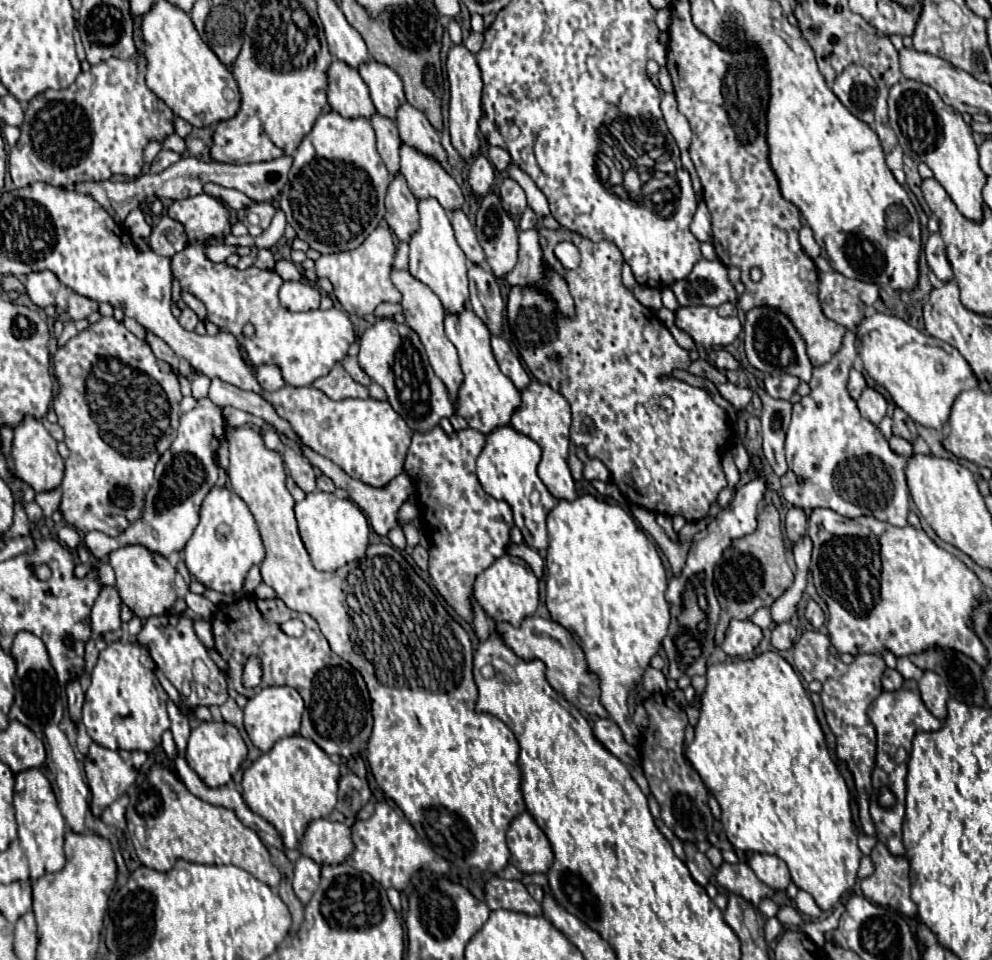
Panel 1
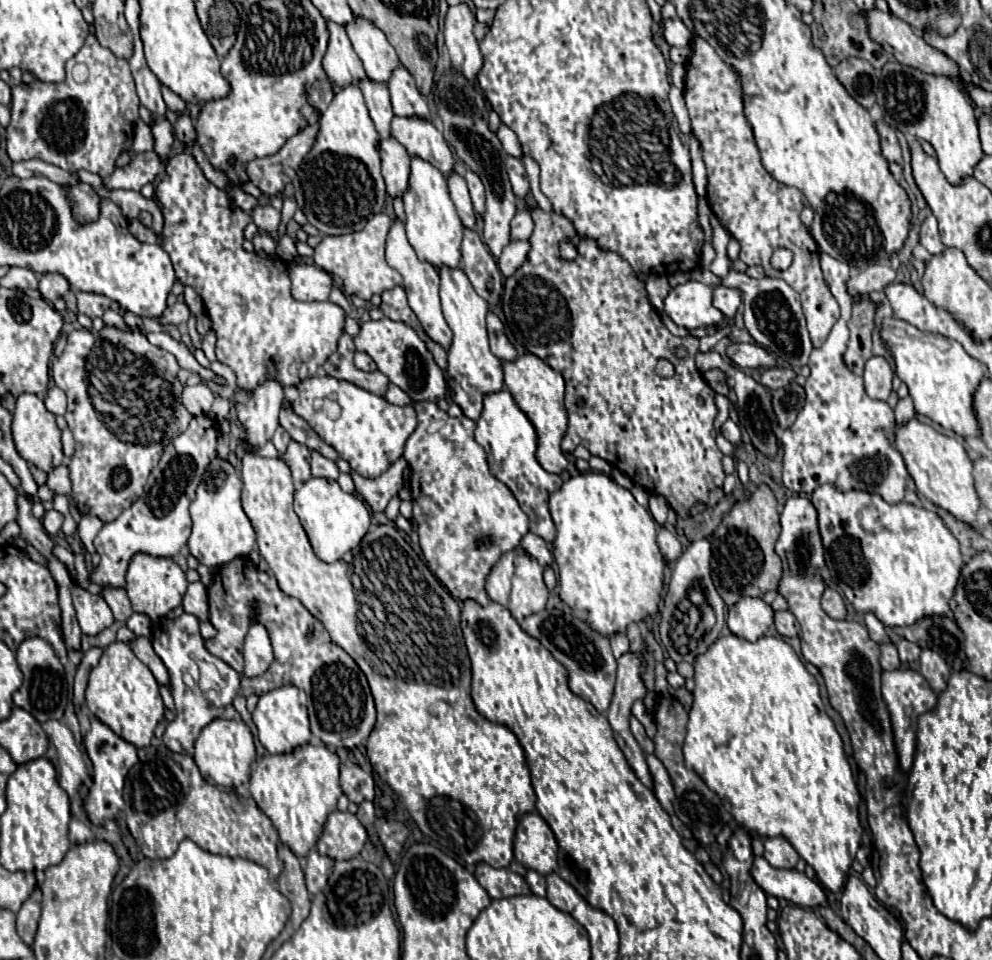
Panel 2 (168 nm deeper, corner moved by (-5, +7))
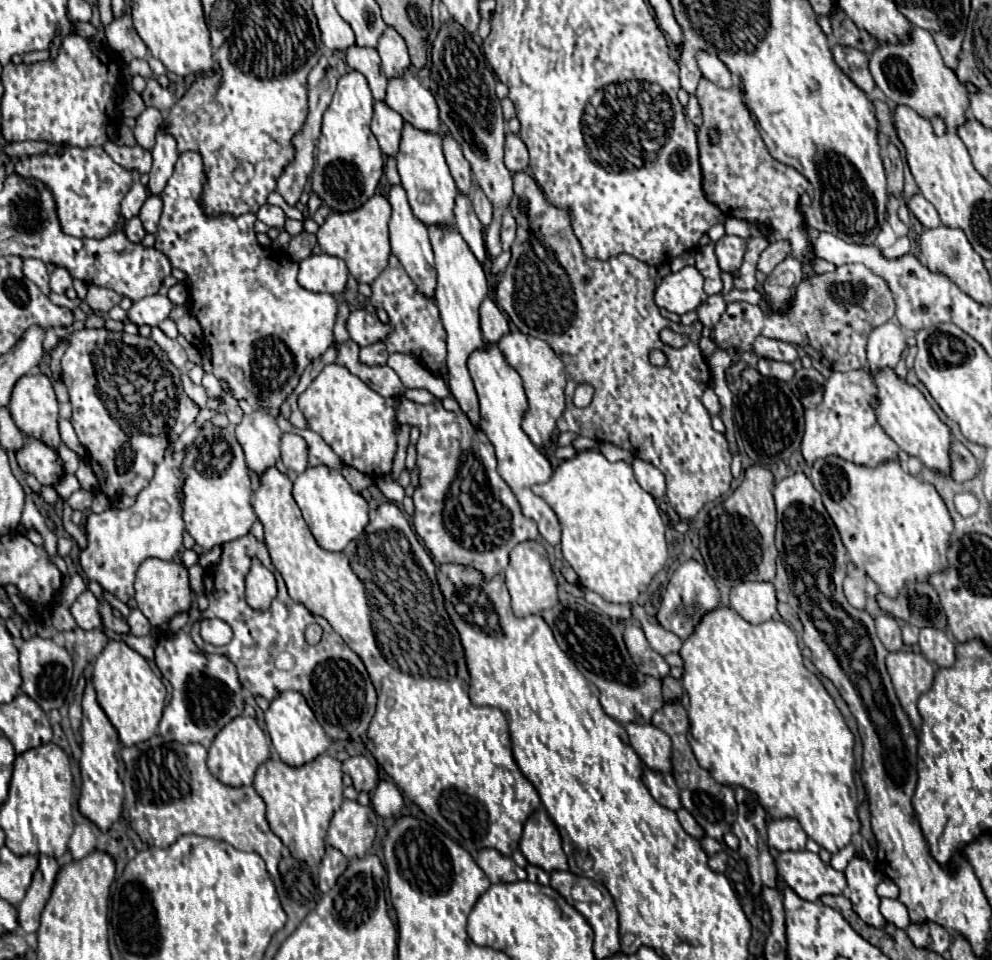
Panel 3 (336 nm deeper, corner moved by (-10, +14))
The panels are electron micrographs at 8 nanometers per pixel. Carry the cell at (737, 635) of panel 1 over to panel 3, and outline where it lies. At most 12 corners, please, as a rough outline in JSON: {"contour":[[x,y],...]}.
{"contour":[[771,582],[731,588],[731,608],[749,624],[777,614]]}

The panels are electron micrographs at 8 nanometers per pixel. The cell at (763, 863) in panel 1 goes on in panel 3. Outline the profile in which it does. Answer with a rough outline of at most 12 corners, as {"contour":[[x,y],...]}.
{"contour":[[797,820],[769,824],[769,846],[803,850],[807,834]]}

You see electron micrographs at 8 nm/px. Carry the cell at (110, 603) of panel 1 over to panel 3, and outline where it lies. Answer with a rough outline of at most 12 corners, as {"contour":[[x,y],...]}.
{"contour":[[85,590],[71,614],[83,630],[103,626],[99,598]]}

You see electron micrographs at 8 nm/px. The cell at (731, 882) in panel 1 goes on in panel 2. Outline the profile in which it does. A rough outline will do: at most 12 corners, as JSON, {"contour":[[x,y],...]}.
{"contour":[[754,859],[752,877],[768,895],[802,907],[826,905],[818,881]]}

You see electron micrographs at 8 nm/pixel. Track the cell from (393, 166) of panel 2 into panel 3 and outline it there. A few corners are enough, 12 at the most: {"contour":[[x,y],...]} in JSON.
{"contour":[[375,102],[371,130],[385,156],[397,158],[403,118]]}

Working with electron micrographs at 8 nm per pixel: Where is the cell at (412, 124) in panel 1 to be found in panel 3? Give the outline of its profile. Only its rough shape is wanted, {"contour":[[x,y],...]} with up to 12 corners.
{"contour":[[393,28],[377,52],[387,78],[413,66],[405,40]]}

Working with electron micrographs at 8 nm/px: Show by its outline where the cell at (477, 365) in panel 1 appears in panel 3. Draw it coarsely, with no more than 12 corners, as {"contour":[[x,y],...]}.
{"contour":[[429,228],[447,382],[479,424],[467,358],[485,350],[487,276],[453,228]]}

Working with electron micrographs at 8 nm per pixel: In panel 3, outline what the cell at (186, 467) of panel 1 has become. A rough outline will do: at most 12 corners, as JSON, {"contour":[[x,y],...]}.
{"contour":[[191,448],[169,452],[127,510],[87,518],[81,568],[127,602],[145,558],[183,548]]}

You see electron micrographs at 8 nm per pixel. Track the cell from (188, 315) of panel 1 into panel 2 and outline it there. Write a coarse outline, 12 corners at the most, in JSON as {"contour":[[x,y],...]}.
{"contour":[[174,303],[162,313],[158,323],[180,325],[188,321],[186,303]]}

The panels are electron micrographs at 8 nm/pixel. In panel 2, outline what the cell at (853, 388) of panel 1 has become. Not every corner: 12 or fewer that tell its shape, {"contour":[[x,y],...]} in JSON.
{"contour":[[852,303],[850,339],[844,355],[854,375],[872,357],[876,305]]}

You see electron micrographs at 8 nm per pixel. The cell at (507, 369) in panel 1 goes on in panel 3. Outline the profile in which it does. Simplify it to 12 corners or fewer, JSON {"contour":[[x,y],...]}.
{"contour":[[491,298],[479,308],[483,338],[497,344],[509,334],[507,318]]}

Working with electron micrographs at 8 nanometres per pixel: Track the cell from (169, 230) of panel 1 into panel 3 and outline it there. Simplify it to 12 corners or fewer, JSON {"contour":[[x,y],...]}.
{"contour":[[137,216],[127,222],[125,232],[131,242],[141,242],[145,228]]}

